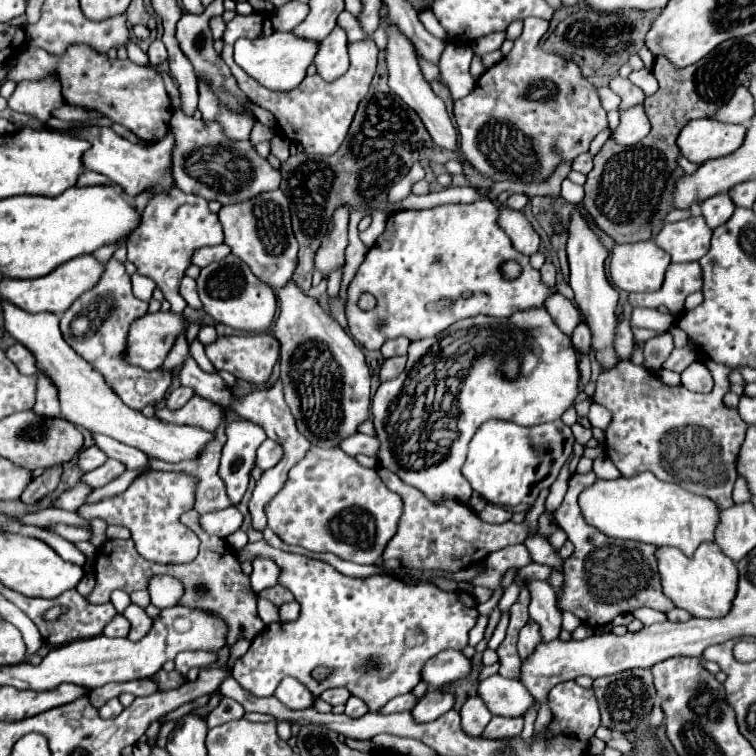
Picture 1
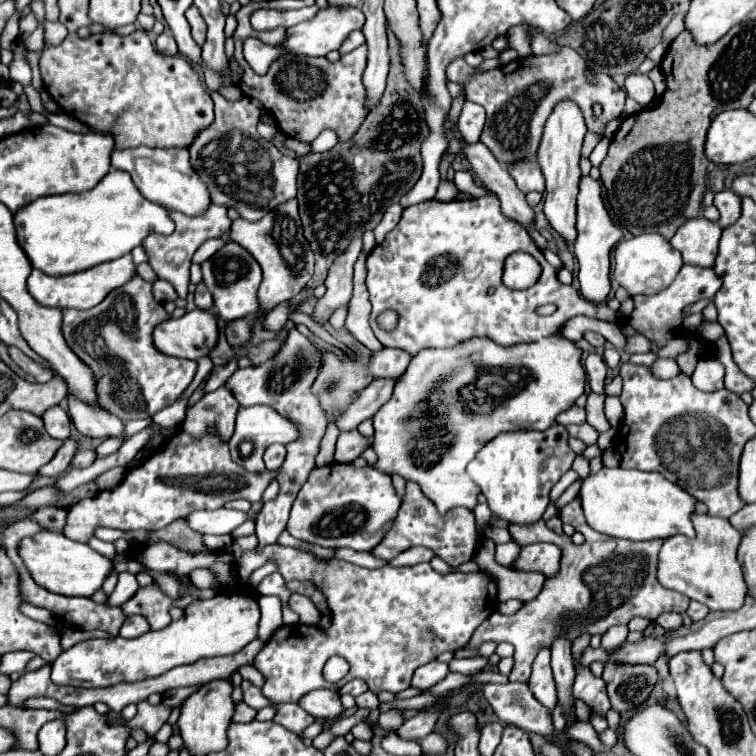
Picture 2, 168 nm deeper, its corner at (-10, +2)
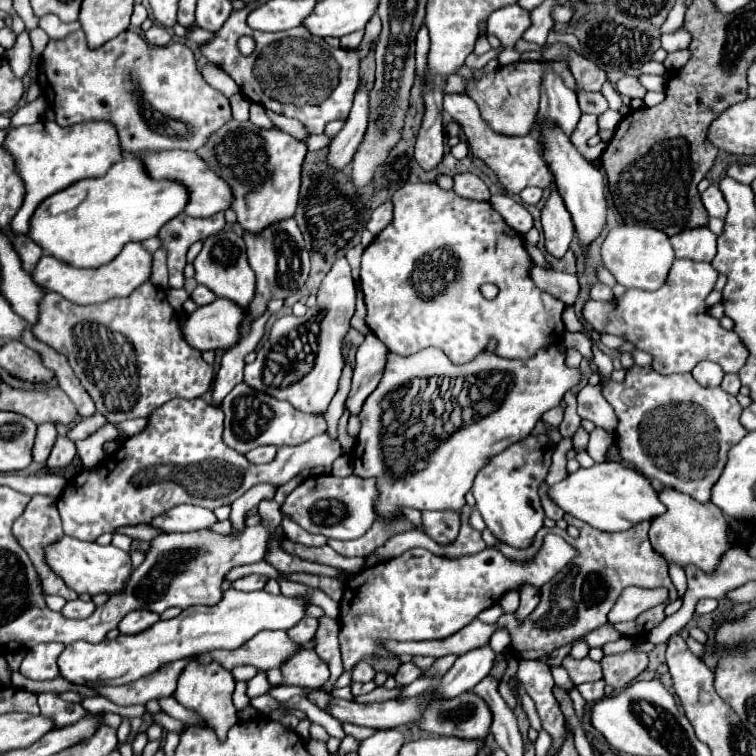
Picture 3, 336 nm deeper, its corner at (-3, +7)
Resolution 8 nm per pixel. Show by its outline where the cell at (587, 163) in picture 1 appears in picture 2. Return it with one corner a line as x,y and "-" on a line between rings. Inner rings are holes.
604,136
604,138
598,142
598,146
592,150
592,154
590,154
592,166
600,166
600,162
604,160
604,156
606,156
606,152
608,152
608,144
610,144
610,138

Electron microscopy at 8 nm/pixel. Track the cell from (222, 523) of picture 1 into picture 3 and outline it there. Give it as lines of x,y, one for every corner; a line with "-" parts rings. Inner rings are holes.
181,505
165,511
163,515
157,515
157,519
153,519
149,525
163,533
173,533
173,531
199,531
211,527
213,523
217,523
213,511
193,505

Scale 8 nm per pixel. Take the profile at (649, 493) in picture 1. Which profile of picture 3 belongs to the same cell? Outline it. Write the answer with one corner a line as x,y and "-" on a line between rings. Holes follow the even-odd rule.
611,461
567,475
563,481
551,485
547,495
565,513
601,531
627,531
639,521
651,521
653,517
665,513
665,505
659,501
657,491
641,473

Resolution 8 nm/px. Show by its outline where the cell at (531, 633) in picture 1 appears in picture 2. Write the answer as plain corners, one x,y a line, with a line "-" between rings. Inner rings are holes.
542,648
532,664
532,676
530,676
530,690
532,694
548,708
552,710
556,706
556,684
552,680
550,660
548,660
548,648

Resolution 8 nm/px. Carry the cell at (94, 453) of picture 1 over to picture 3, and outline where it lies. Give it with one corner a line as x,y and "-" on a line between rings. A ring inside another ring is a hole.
59,435
53,449
51,449
51,455
47,459
47,467
65,467
73,461
75,455
77,455
75,443
69,441
67,435

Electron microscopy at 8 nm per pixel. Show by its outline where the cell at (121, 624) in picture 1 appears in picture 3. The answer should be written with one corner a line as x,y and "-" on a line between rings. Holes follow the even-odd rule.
141,609
141,611
131,611
129,615
123,617
123,621
119,623
119,631
121,633
127,633
127,635
133,635
133,633
141,633
145,629
149,629
153,623
159,621
159,615
153,613
153,611
147,611
147,609

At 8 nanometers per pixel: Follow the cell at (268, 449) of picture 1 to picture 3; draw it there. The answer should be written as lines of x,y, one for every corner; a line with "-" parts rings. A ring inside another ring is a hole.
261,445
261,447
255,447
253,451
247,451
245,457
251,463
271,463
275,459
275,453
277,449
273,445

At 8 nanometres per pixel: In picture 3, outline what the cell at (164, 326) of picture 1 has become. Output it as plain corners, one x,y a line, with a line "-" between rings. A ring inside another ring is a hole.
217,299
187,317
183,323
183,335
187,343
199,351
231,349
241,339
243,321
243,307
229,303
229,299

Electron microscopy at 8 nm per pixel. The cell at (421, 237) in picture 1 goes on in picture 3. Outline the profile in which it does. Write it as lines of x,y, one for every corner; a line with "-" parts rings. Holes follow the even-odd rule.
405,183
391,201
395,207
393,221
365,249
359,281
367,307
365,321
391,353
409,357
425,347
437,347
451,363
463,365
485,351
491,337
499,341
495,355
505,359
529,359
541,347
562,341
565,332
557,336
557,299
533,285
529,279
531,259
521,235
489,203
457,197
457,193
445,191
437,183
-
483,283
499,285
499,295
493,301
483,299
479,291
-
433,285
445,285
445,291
431,297

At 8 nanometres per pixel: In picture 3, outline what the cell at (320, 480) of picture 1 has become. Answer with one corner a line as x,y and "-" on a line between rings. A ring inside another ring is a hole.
319,475
305,479
281,505
281,511
287,513
295,523
299,523
309,533
321,533
329,539
357,539
369,531
375,513
377,487
373,479
361,479
357,475
333,477

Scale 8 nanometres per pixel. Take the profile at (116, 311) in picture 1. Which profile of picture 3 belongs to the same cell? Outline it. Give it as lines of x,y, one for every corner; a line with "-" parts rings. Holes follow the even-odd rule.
151,281
137,287
125,299
111,299
101,305
75,305
57,293
47,293
39,305
39,319
31,327
37,341
55,347
57,353
65,355
73,373
95,401
95,407
109,423
121,423
135,417
147,417
153,409
163,403
181,397
195,399
205,395
213,385
213,365
205,363
195,347
189,347
181,335
181,323
177,313
167,303
165,291
155,287

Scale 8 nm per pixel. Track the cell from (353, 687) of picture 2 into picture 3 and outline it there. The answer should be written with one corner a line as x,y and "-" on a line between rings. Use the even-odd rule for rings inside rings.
359,663
353,671
353,681
367,683
367,681
373,681
373,677
375,677
375,669
369,663

